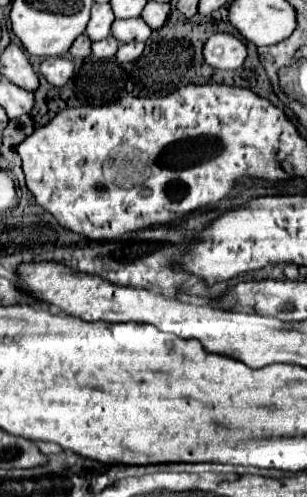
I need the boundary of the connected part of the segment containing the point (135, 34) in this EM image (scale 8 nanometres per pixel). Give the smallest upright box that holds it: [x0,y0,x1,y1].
[111,18,151,42]

